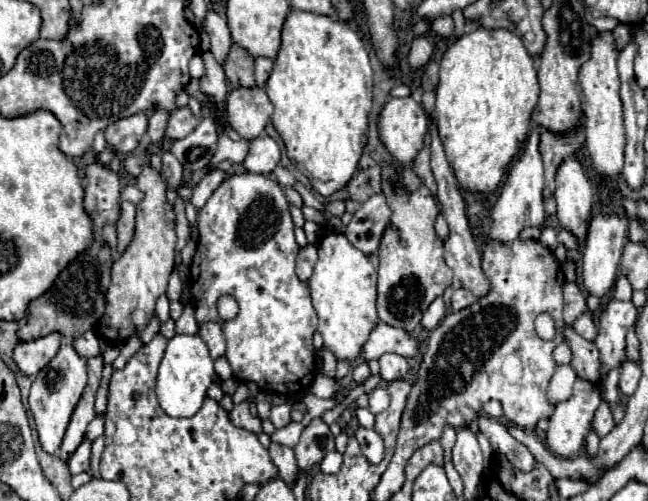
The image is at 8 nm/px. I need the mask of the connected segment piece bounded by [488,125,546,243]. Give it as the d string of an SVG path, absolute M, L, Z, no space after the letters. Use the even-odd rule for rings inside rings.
M540 125L532 127L522 155L518 155L518 159L512 163L508 171L508 179L504 181L502 193L490 213L490 233L488 233L490 239L512 243L514 239L518 239L524 227L542 227L544 223L544 217L546 217L544 213L544 167L542 167L542 157L538 151L540 131L542 131Z

